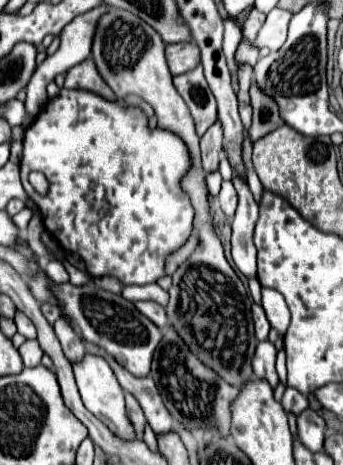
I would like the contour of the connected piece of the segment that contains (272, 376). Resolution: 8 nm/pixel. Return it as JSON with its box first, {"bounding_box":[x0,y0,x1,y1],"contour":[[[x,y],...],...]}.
{"bounding_box":[253,341,279,389],"contour":[[[261,341],[253,355],[253,371],[257,379],[267,379],[267,383],[275,389],[279,385],[279,377],[275,371],[275,347],[269,341]]]}

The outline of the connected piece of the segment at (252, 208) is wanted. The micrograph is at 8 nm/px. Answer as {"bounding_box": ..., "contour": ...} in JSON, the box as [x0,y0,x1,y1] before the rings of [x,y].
{"bounding_box":[231,175,259,277],"contour":[[[237,175],[233,177],[233,185],[239,193],[239,207],[233,219],[233,237],[231,237],[231,255],[237,269],[245,277],[257,277],[255,265],[255,245],[253,245],[253,229],[257,223],[259,207],[253,201],[253,195]]]}

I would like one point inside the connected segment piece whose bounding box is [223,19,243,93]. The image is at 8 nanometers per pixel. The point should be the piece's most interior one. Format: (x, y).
(232, 37)

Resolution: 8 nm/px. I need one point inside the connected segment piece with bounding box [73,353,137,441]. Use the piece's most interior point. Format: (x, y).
(102, 395)

